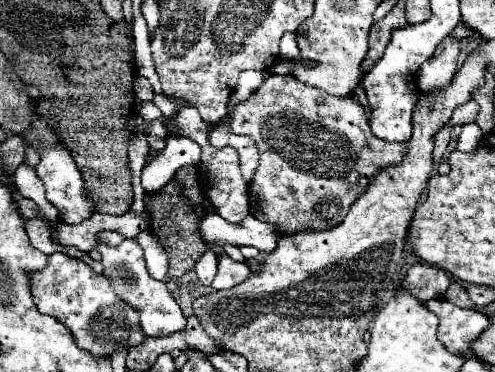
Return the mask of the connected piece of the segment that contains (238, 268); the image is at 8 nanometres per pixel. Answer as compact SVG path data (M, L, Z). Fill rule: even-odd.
M224 253L224 255L218 257L218 273L212 281L212 287L214 289L234 287L236 283L242 283L248 275L250 275L250 269L248 269L246 263L238 263Z

